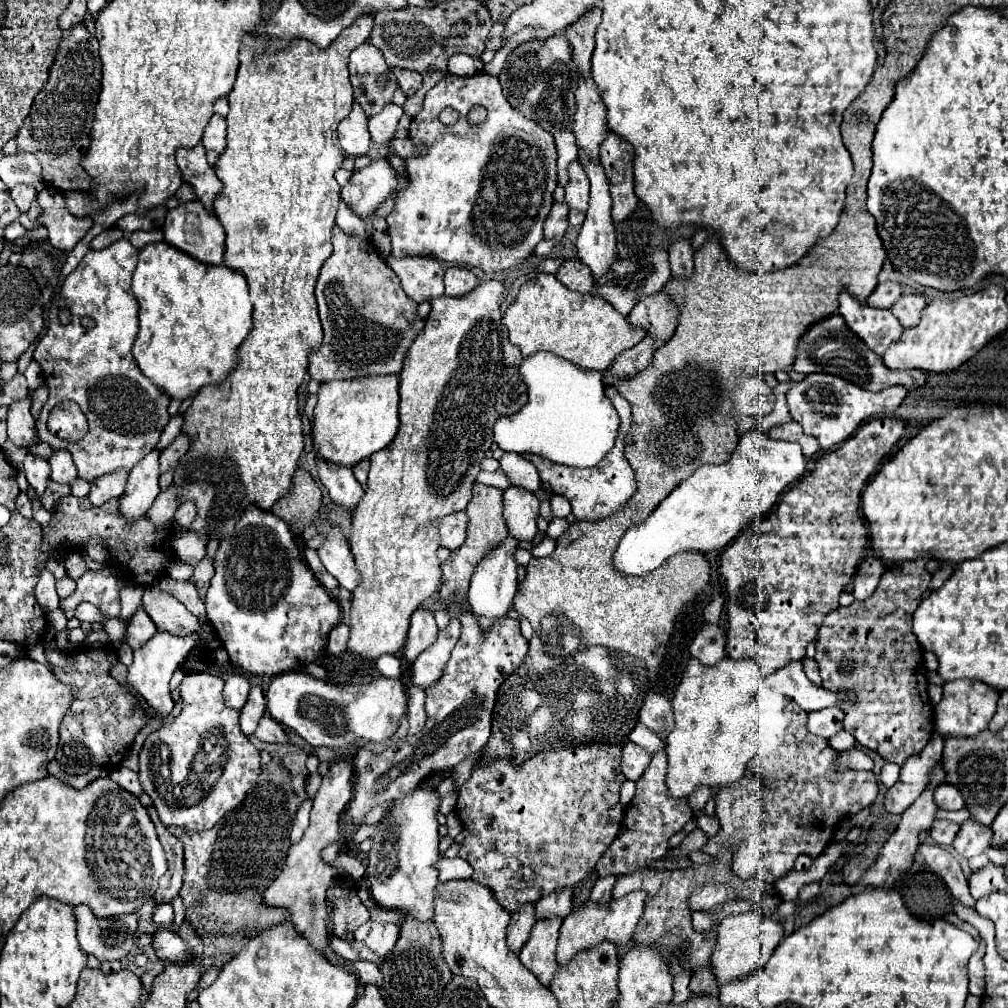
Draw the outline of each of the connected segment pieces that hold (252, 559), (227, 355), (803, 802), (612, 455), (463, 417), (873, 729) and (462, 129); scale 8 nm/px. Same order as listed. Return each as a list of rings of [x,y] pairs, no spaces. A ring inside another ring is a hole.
[[[250,505],[244,511],[236,525],[236,535],[220,541],[214,557],[214,577],[206,593],[206,613],[230,655],[230,663],[260,677],[272,677],[292,671],[296,665],[314,663],[326,649],[328,633],[340,623],[340,607],[336,599],[330,597],[306,565],[288,523],[270,511],[256,509],[256,505]]]
[[[160,241],[140,251],[138,267],[132,275],[132,291],[140,303],[140,329],[132,347],[140,371],[160,387],[170,399],[184,401],[206,385],[222,383],[238,367],[238,347],[252,329],[252,301],[246,279],[224,265],[212,267],[192,259],[180,249]]]
[[[788,703],[784,711],[784,719],[774,729],[778,747],[766,759],[752,759],[740,783],[716,791],[716,815],[722,829],[718,835],[724,841],[738,831],[758,837],[760,847],[730,847],[732,871],[742,879],[774,883],[792,869],[798,855],[818,857],[830,845],[838,819],[862,811],[878,795],[872,771],[834,771],[838,751],[830,749],[826,739],[806,731],[806,711],[794,703]]]
[[[608,387],[606,395],[610,399],[610,403],[614,405],[614,409],[618,409],[620,415],[620,431],[618,431],[618,439],[616,439],[616,447],[594,467],[586,467],[586,469],[572,469],[572,467],[560,467],[558,463],[548,463],[548,459],[540,459],[536,455],[524,455],[528,461],[532,461],[538,469],[538,475],[542,481],[548,481],[552,485],[552,493],[562,495],[570,501],[572,505],[572,513],[576,519],[582,521],[600,521],[606,519],[608,515],[612,515],[616,509],[620,509],[620,505],[624,505],[632,495],[634,495],[634,471],[630,467],[630,463],[624,457],[624,437],[632,425],[632,417],[630,417],[630,405],[628,401],[616,391],[616,387]]]
[[[484,281],[474,291],[460,299],[436,297],[426,317],[426,327],[414,339],[404,369],[400,371],[400,429],[396,439],[382,451],[370,457],[370,473],[366,493],[352,513],[350,549],[356,559],[356,569],[362,575],[360,587],[352,593],[350,609],[350,641],[348,651],[376,661],[382,653],[398,653],[408,635],[410,615],[436,593],[440,585],[440,561],[436,551],[440,535],[436,521],[444,515],[464,511],[474,479],[480,471],[480,461],[494,441],[492,427],[498,419],[494,397],[502,383],[508,383],[518,373],[522,363],[520,351],[508,343],[508,331],[502,323],[500,303],[504,285],[500,281]]]
[[[918,559],[916,563],[904,563],[900,569],[888,569],[876,593],[864,603],[852,603],[848,607],[838,607],[832,611],[828,619],[824,619],[818,641],[816,641],[816,657],[822,685],[828,691],[844,691],[848,693],[840,709],[844,711],[844,729],[854,735],[854,739],[872,751],[876,751],[882,759],[902,765],[914,753],[920,753],[932,733],[934,733],[934,709],[928,697],[928,681],[926,669],[922,667],[922,651],[912,635],[912,613],[922,601],[922,595],[928,591],[928,583],[932,575],[924,569],[926,559]]]
[[[448,73],[426,93],[424,107],[412,119],[408,137],[414,145],[424,147],[424,151],[406,159],[408,187],[398,193],[396,207],[386,217],[386,231],[392,239],[392,257],[432,257],[460,267],[480,269],[484,275],[522,265],[544,237],[542,225],[554,203],[552,193],[558,179],[552,135],[506,103],[498,77],[488,73],[474,77]],[[474,105],[482,105],[488,111],[488,117],[486,123],[470,127],[466,115]],[[444,107],[452,107],[460,113],[456,125],[448,127],[438,119]]]

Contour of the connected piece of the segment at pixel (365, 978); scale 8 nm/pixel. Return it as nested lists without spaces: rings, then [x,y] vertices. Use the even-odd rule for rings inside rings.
[[[356,961],[356,963],[350,963],[350,967],[354,969],[358,981],[362,985],[368,985],[368,983],[374,983],[380,987],[382,983],[382,975],[380,975],[380,967],[370,963],[370,961]]]

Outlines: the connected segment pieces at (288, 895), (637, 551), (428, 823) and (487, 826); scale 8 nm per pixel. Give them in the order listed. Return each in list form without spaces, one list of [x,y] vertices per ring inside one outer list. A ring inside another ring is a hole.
[[[340,759],[330,767],[328,775],[322,779],[322,785],[314,797],[314,807],[310,813],[310,825],[308,825],[306,833],[302,835],[302,839],[298,843],[294,843],[288,849],[288,855],[282,865],[282,873],[264,891],[264,903],[270,907],[286,909],[290,913],[288,921],[294,925],[294,929],[302,937],[306,937],[310,941],[310,945],[316,951],[320,951],[322,955],[326,955],[326,951],[328,951],[328,941],[326,941],[326,933],[328,933],[326,891],[328,891],[328,887],[332,885],[332,881],[336,877],[358,875],[358,879],[362,879],[362,875],[366,873],[366,867],[348,853],[340,853],[336,857],[336,863],[332,863],[332,865],[324,863],[320,857],[320,851],[326,845],[336,843],[340,839],[338,819],[344,813],[350,799],[352,799],[352,763],[350,763],[350,759]]]
[[[760,429],[740,437],[730,461],[722,465],[702,465],[680,481],[658,507],[636,527],[630,527],[612,557],[616,571],[624,575],[644,575],[658,569],[668,557],[682,551],[714,551],[726,547],[738,533],[760,517],[766,517],[778,503],[782,491],[802,479],[806,459],[798,443],[772,441]]]
[[[418,787],[412,795],[396,801],[396,807],[378,825],[380,831],[372,837],[374,845],[368,853],[368,881],[370,895],[378,907],[402,911],[416,921],[434,919],[434,887],[438,875],[434,863],[438,853],[438,803],[440,797],[428,787]]]
[[[580,745],[580,747],[574,747],[574,749],[538,753],[532,759],[528,759],[522,767],[510,765],[508,759],[500,759],[500,761],[496,761],[492,765],[476,765],[474,767],[470,781],[460,789],[458,803],[456,803],[456,815],[460,817],[464,829],[468,829],[468,837],[464,839],[458,857],[462,857],[464,861],[468,861],[472,865],[472,869],[474,869],[472,879],[478,881],[478,883],[482,883],[482,885],[486,885],[494,893],[496,901],[508,913],[518,911],[526,903],[536,903],[538,899],[550,895],[552,891],[558,891],[558,889],[564,889],[564,887],[574,887],[578,881],[582,881],[594,869],[594,865],[600,859],[600,855],[616,839],[620,823],[614,821],[614,819],[610,819],[610,809],[618,803],[620,785],[626,781],[624,775],[622,775],[622,771],[620,771],[620,761],[622,761],[620,759],[620,751],[622,751],[620,745]]]

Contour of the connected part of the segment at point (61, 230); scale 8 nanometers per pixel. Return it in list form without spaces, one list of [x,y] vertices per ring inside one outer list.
[[[44,187],[38,193],[38,205],[38,221],[48,229],[48,241],[52,247],[60,251],[70,251],[92,227],[90,219],[74,217],[68,211],[64,195],[54,187]]]

